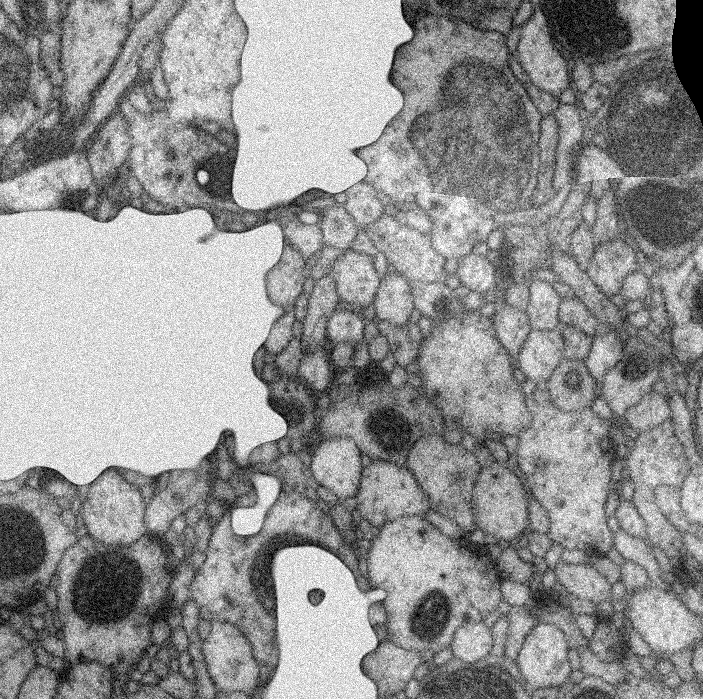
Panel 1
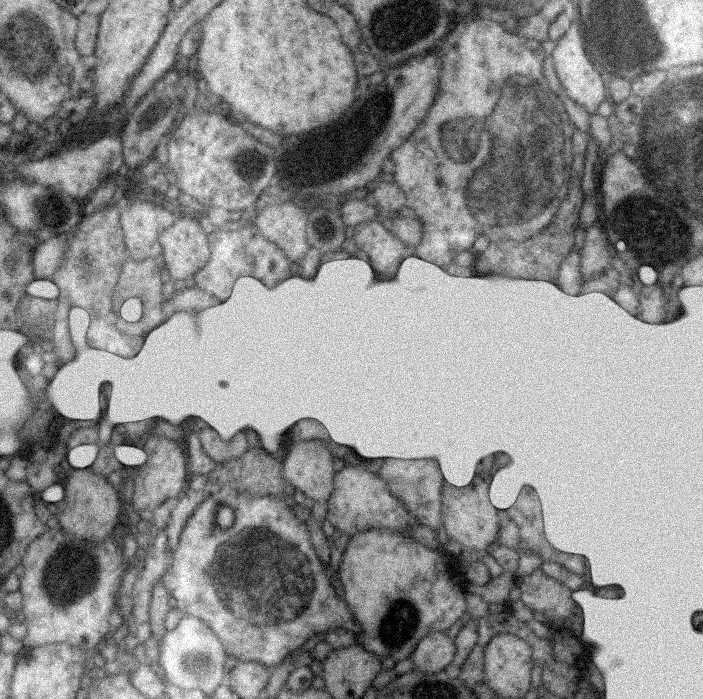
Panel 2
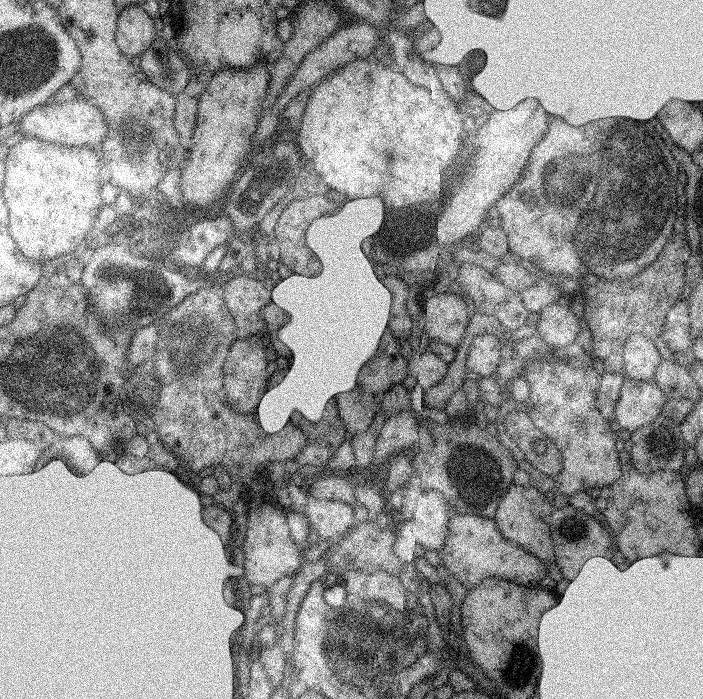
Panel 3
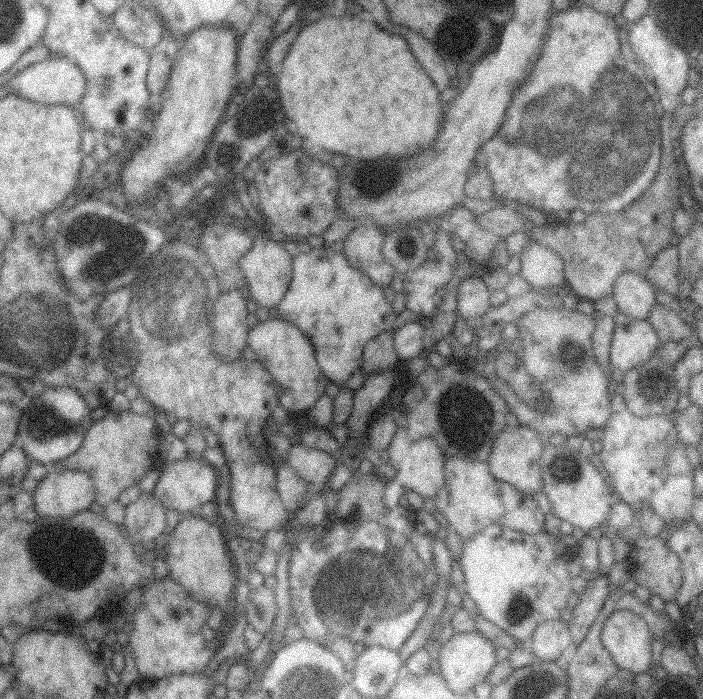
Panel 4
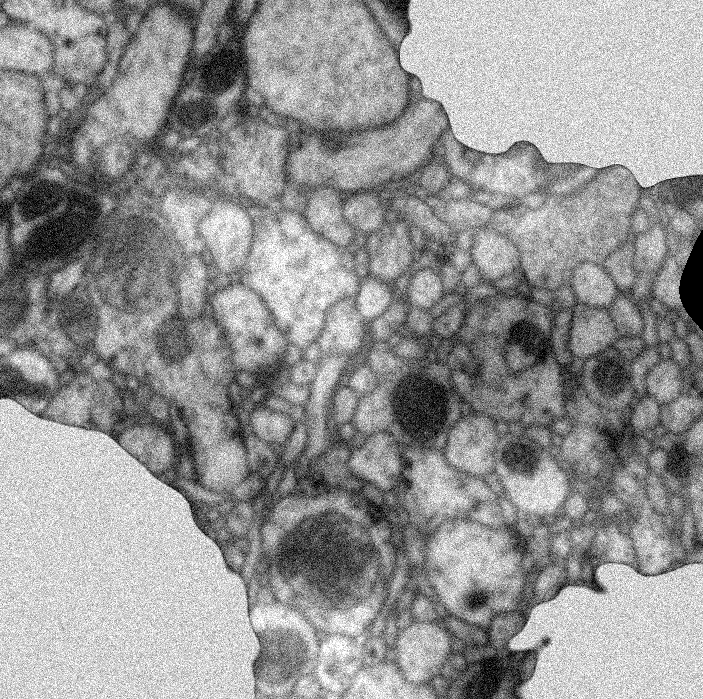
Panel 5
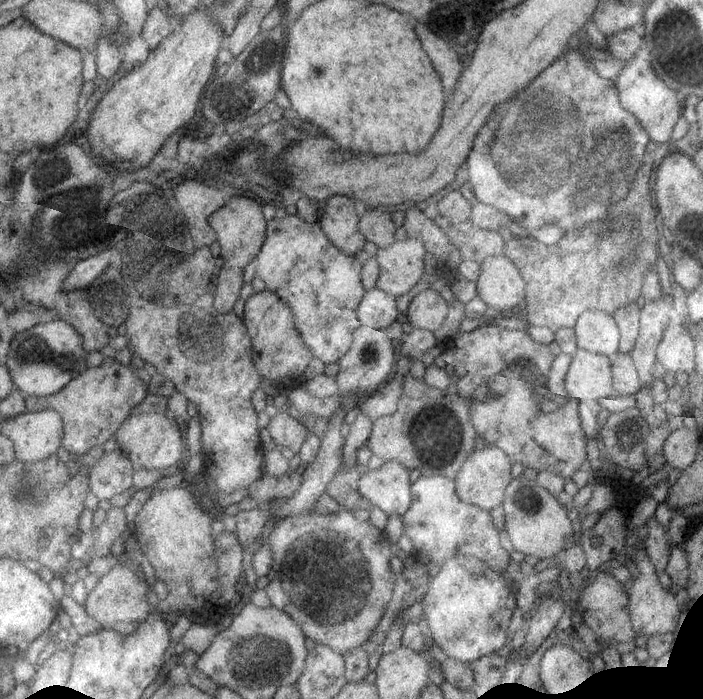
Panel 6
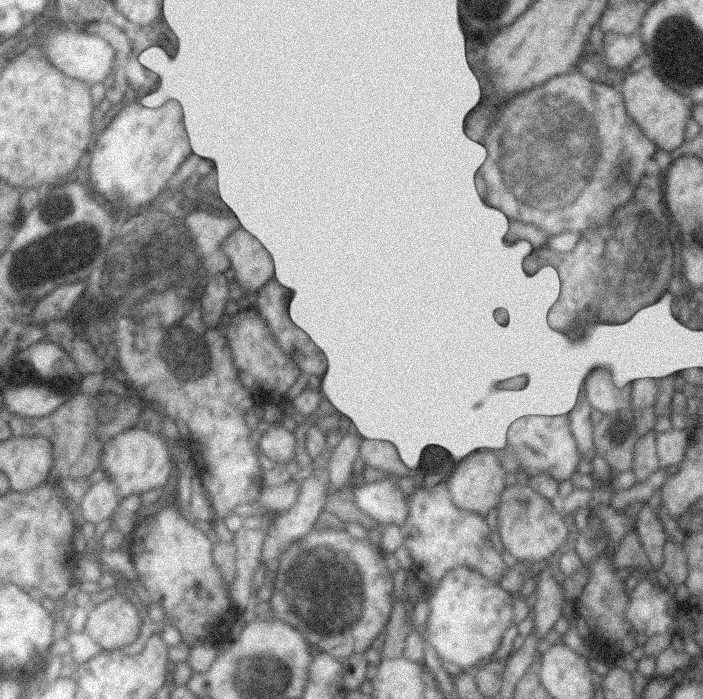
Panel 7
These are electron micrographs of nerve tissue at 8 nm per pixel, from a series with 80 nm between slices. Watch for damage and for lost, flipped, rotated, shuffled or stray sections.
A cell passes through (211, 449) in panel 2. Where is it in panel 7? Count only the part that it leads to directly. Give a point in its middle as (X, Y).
(276, 443)

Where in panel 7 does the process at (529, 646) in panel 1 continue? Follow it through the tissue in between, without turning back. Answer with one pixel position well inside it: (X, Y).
(567, 676)

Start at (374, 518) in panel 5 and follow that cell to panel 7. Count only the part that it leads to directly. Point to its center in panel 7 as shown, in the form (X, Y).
(335, 588)

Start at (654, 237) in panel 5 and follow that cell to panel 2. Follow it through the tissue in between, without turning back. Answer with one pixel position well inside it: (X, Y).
(594, 256)

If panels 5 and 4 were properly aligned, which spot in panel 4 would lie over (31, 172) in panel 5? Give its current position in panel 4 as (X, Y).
(69, 207)

